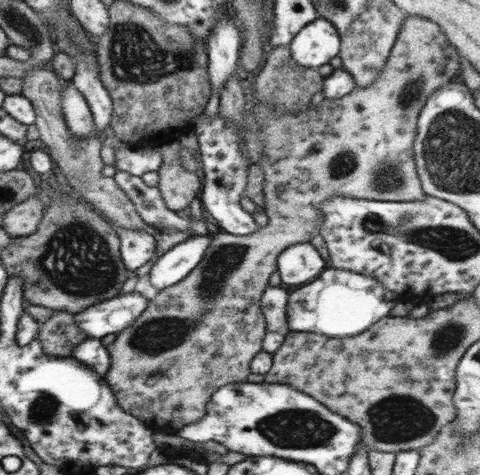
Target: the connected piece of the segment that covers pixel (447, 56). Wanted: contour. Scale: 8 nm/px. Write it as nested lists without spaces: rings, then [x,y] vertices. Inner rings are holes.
[[[407,16],[402,24],[396,41],[392,46],[390,57],[387,59],[386,69],[384,73],[380,73],[380,79],[376,83],[368,85],[367,88],[355,87],[350,93],[344,97],[333,100],[322,100],[317,106],[312,103],[300,111],[285,113],[279,112],[272,108],[272,104],[257,100],[253,107],[256,123],[260,125],[260,138],[264,144],[262,158],[257,164],[264,172],[263,193],[264,206],[263,210],[267,213],[268,224],[259,227],[252,235],[232,235],[226,232],[218,232],[212,235],[212,241],[207,252],[204,254],[203,260],[182,280],[166,289],[162,289],[149,301],[149,306],[142,312],[142,315],[132,322],[126,329],[123,329],[117,338],[106,346],[110,354],[110,369],[104,375],[107,384],[111,387],[113,394],[117,398],[117,403],[124,412],[134,415],[140,421],[146,423],[155,431],[163,431],[163,429],[180,429],[184,426],[200,421],[206,414],[205,405],[211,398],[211,395],[217,388],[230,383],[244,382],[246,377],[250,375],[251,369],[249,363],[254,359],[257,353],[263,349],[263,337],[267,332],[266,320],[261,310],[260,298],[263,291],[268,286],[269,277],[277,271],[277,259],[280,253],[288,246],[300,242],[309,242],[312,237],[319,234],[322,220],[322,213],[319,207],[323,201],[328,201],[333,197],[355,197],[356,199],[366,199],[372,201],[420,201],[426,195],[423,192],[417,167],[415,164],[415,153],[413,150],[414,140],[417,134],[417,119],[420,110],[424,107],[426,100],[434,91],[440,89],[444,84],[448,84],[451,79],[459,74],[460,71],[460,55],[459,51],[448,41],[447,35],[440,29],[440,26],[433,21],[424,19],[420,16]]]

